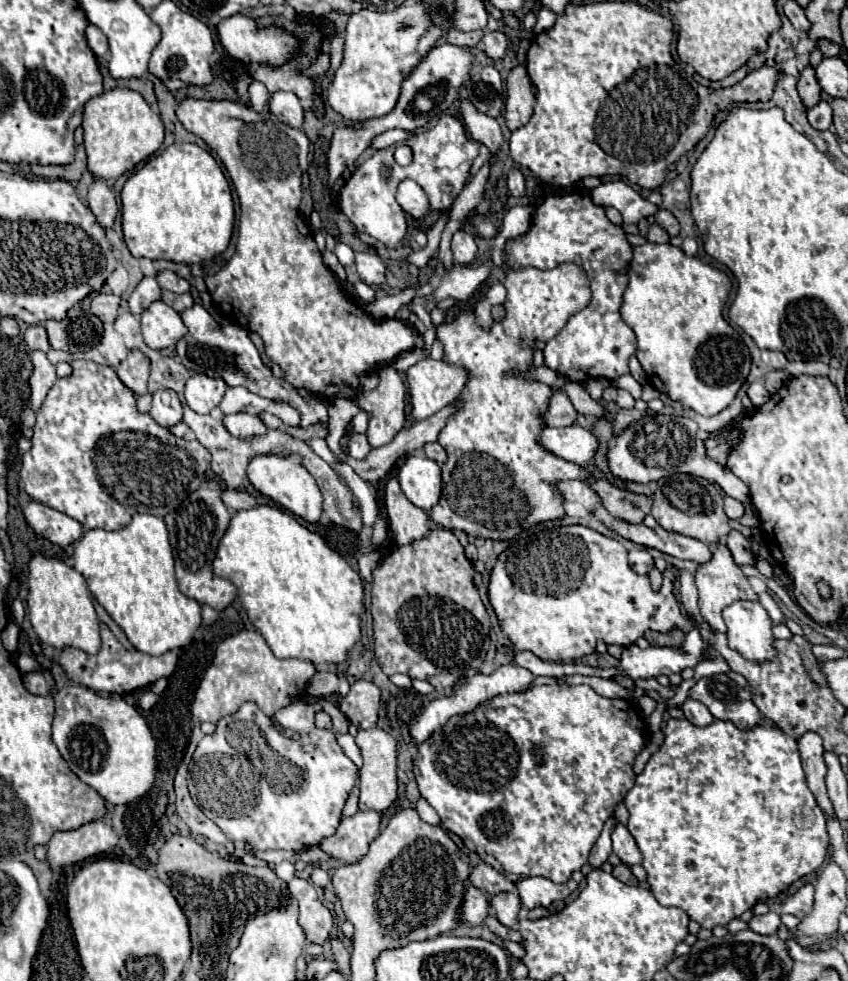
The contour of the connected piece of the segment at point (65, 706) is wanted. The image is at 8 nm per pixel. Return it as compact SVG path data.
M63 686L55 694L53 742L69 768L111 804L129 804L155 782L155 740L141 714L123 700L103 698L85 686Z

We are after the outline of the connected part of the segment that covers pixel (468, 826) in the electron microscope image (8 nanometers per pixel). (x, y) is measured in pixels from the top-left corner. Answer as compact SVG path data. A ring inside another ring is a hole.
M587 684L533 686L533 690L525 690L525 694L501 694L501 698L491 698L489 702L485 702L485 706L481 706L481 710L473 710L473 714L457 714L457 718L449 718L449 722L441 730L437 730L433 738L427 738L425 742L421 742L421 746L417 746L417 756L413 760L413 774L421 796L437 810L441 818L441 826L457 834L471 852L475 852L485 864L493 866L497 872L509 878L509 882L517 884L519 880L529 876L543 876L561 884L569 880L571 872L587 864L589 852L597 842L605 820L611 818L615 806L623 802L625 794L633 786L635 782L633 764L637 754L645 748L645 742L647 742L645 730L647 730L645 720L641 718L633 702L599 696Z

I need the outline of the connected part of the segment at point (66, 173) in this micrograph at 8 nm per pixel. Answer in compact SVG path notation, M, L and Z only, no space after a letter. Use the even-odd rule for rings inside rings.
M77 146L77 156L75 162L65 164L65 166L41 166L41 164L33 164L31 172L35 176L41 178L59 178L59 180L67 180L67 182L77 182L81 178L81 174L87 168L87 158L85 158L85 148Z

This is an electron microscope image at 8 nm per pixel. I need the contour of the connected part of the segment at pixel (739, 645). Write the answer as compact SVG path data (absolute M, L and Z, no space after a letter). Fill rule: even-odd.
M739 600L723 610L729 648L751 662L765 664L777 658L773 622L757 600Z

